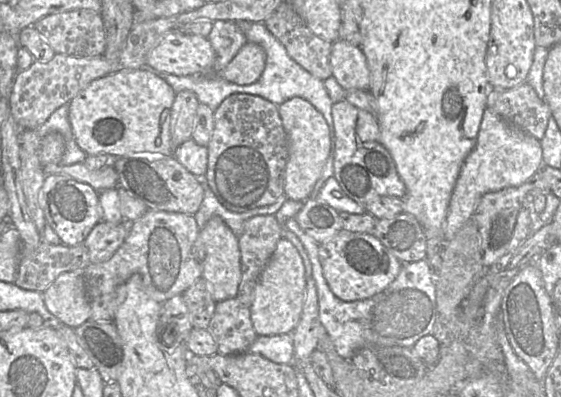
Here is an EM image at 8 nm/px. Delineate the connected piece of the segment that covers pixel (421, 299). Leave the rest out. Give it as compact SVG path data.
M295 218L286 221L285 228L291 230L303 244L312 265L312 276L316 283L320 322L329 335L338 355L350 360L360 350L368 347L413 347L415 343L426 335L432 335L437 317L435 277L427 260L403 263L397 277L381 292L374 296L351 302L342 301L331 291L323 274L319 258L319 244L307 235L299 226Z

